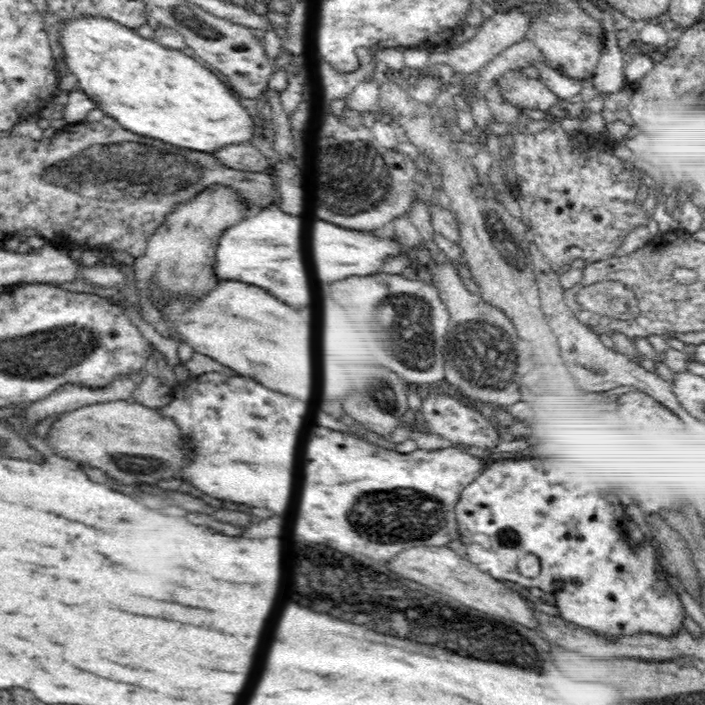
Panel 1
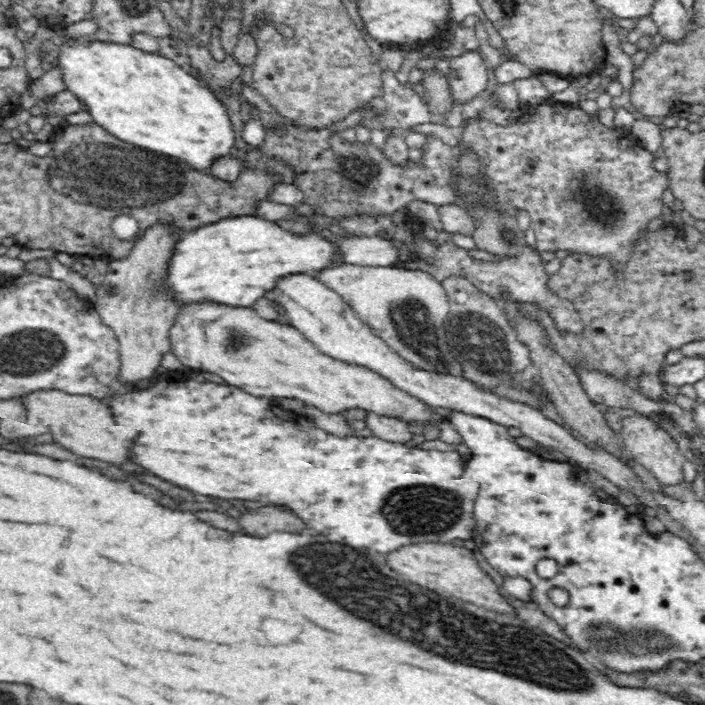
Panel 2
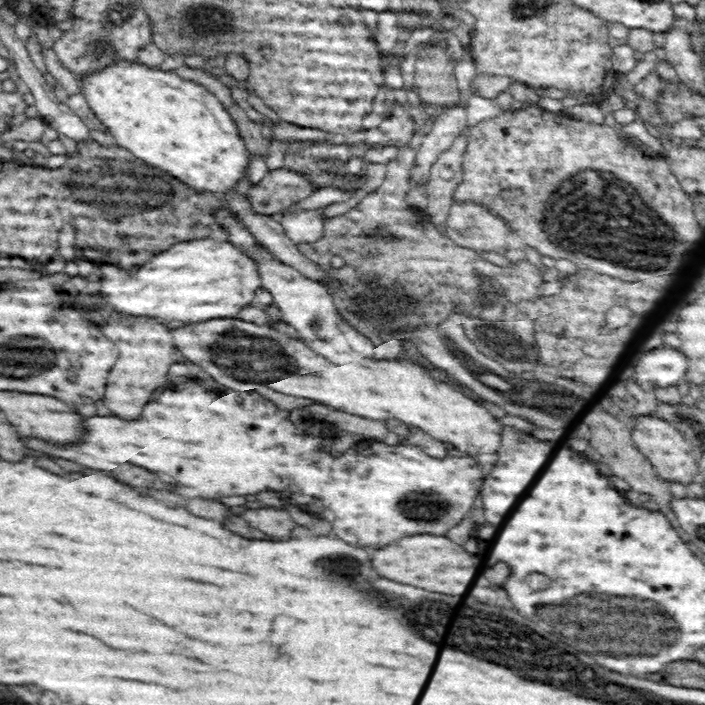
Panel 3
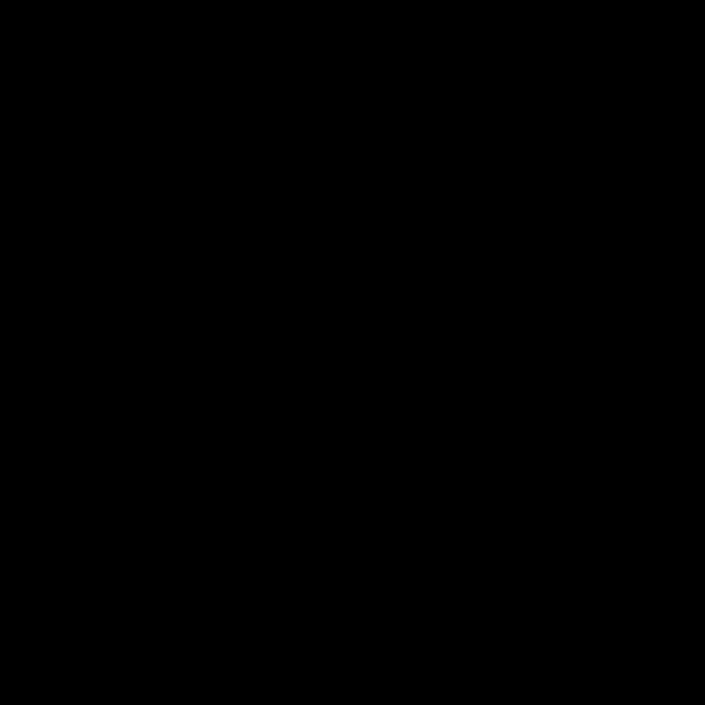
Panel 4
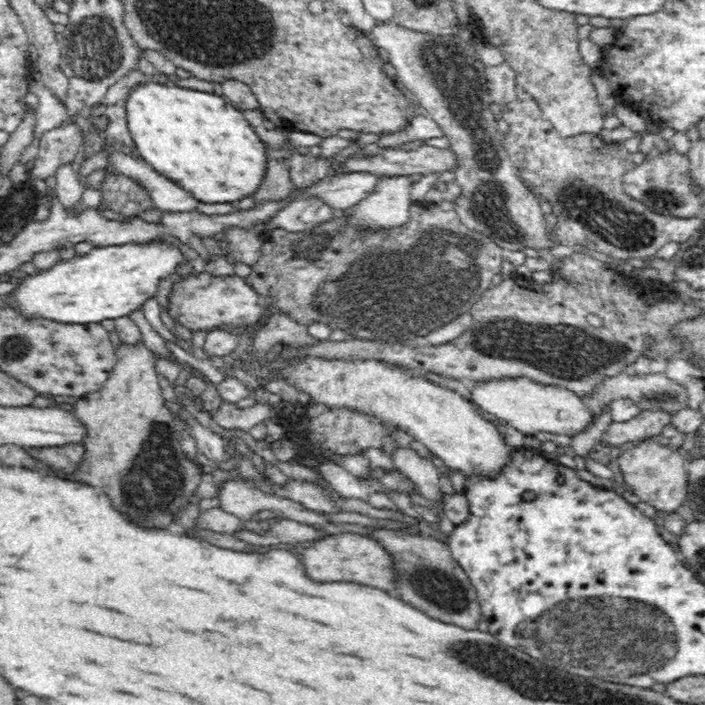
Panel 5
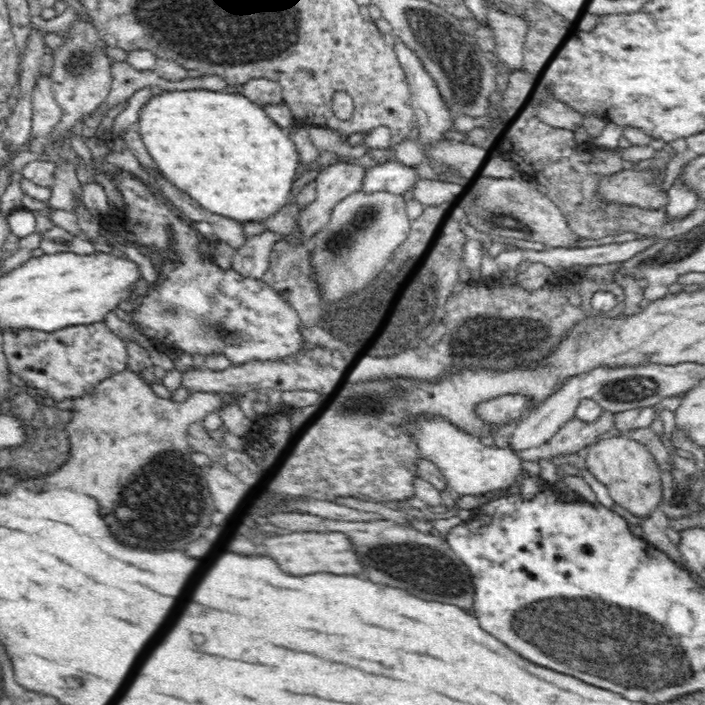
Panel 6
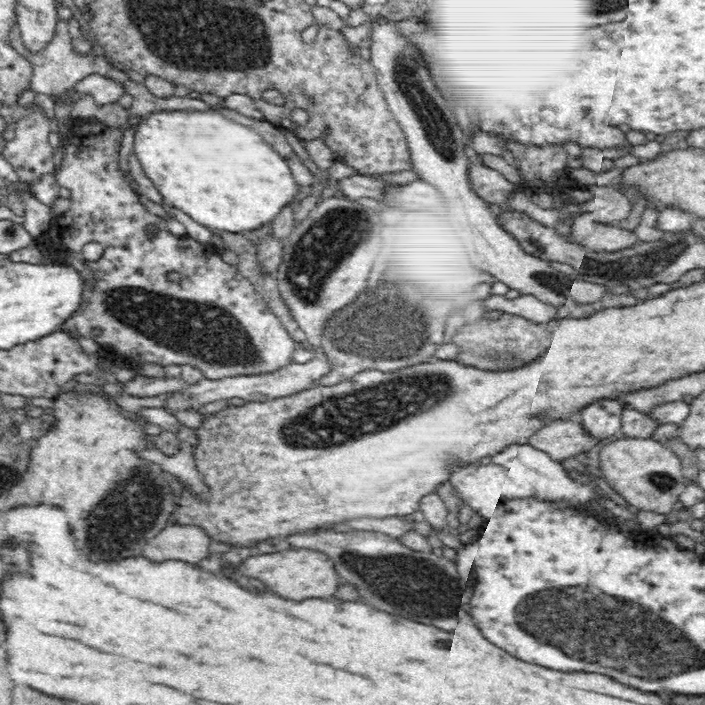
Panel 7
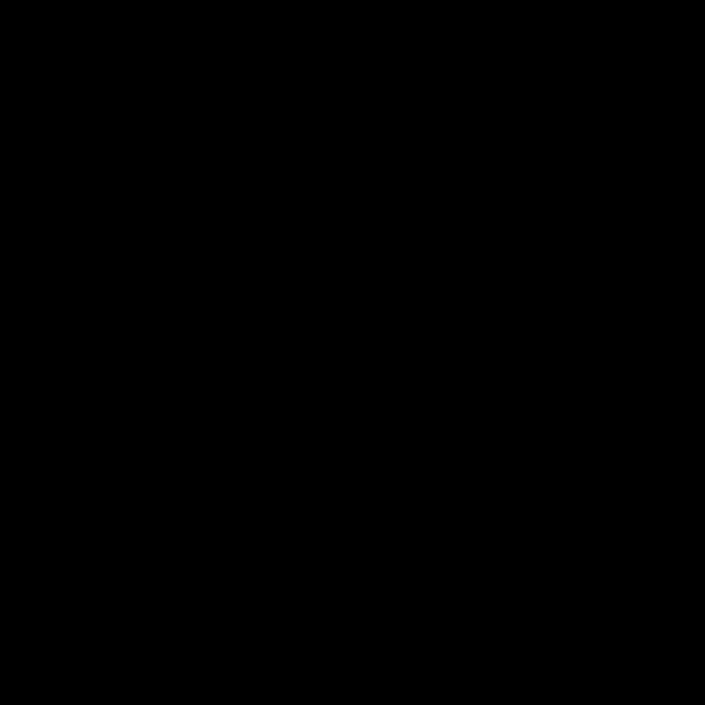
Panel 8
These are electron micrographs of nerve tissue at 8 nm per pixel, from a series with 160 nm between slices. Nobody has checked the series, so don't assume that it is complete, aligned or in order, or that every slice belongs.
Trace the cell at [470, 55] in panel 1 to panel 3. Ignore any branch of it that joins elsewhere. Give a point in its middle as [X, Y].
[451, 123]

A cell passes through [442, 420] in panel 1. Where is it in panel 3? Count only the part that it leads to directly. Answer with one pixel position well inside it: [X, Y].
[622, 587]

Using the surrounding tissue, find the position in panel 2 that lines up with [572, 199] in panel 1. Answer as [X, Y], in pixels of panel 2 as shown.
[573, 189]

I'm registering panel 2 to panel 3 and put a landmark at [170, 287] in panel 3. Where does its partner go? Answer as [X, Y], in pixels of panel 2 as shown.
[163, 277]

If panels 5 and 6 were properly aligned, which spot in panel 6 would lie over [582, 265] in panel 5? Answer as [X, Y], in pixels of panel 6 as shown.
[575, 253]

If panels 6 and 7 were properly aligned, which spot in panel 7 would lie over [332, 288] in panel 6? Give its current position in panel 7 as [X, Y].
[320, 288]

